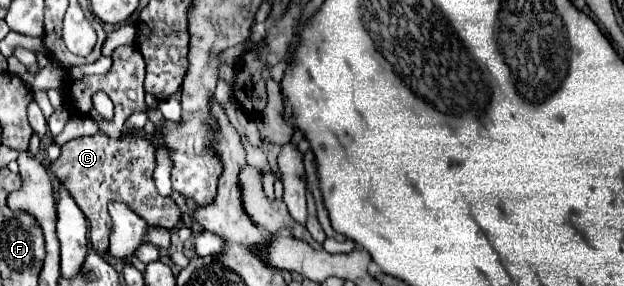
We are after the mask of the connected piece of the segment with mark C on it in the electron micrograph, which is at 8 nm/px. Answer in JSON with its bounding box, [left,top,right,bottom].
[50,132,180,254]

